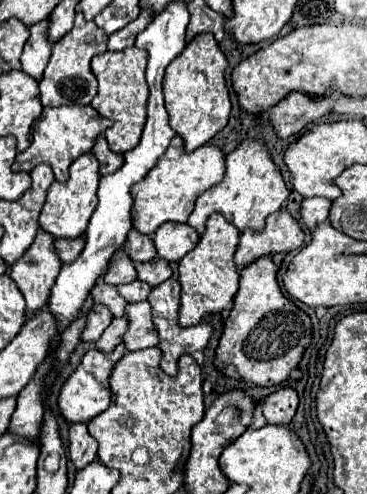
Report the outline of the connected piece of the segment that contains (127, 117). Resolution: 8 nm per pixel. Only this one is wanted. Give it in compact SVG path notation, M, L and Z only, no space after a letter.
M135 46L127 48L123 52L107 50L103 54L97 54L91 60L91 68L99 82L99 92L93 98L91 106L101 116L113 120L113 126L107 128L105 136L101 134L93 146L93 154L97 156L97 160L101 164L99 172L105 176L105 174L113 174L115 170L119 170L123 166L123 154L129 152L131 148L135 148L135 144L139 144L139 140L141 140L143 120L147 120L147 108L145 108L147 106L147 80L145 80L147 52L143 52L141 48L135 48Z

